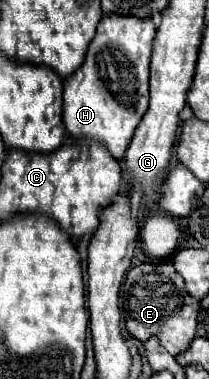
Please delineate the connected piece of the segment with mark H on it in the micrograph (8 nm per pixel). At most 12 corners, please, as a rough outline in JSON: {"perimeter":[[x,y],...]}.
{"perimeter":[[104,16],[64,126],[116,160],[148,110],[156,28]]}

